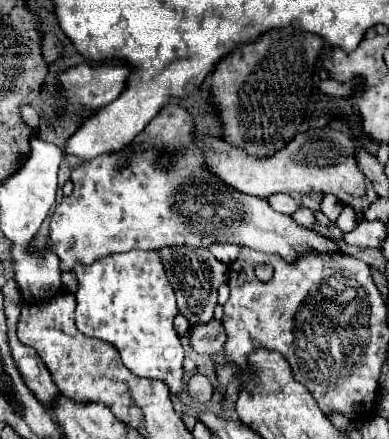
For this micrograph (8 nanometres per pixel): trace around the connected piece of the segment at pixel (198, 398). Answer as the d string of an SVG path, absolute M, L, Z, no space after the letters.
M194 374L194 376L190 378L190 382L188 382L188 394L192 396L194 402L204 404L204 402L208 402L208 400L212 398L214 390L212 390L212 384L210 384L210 380L208 380L206 376Z

